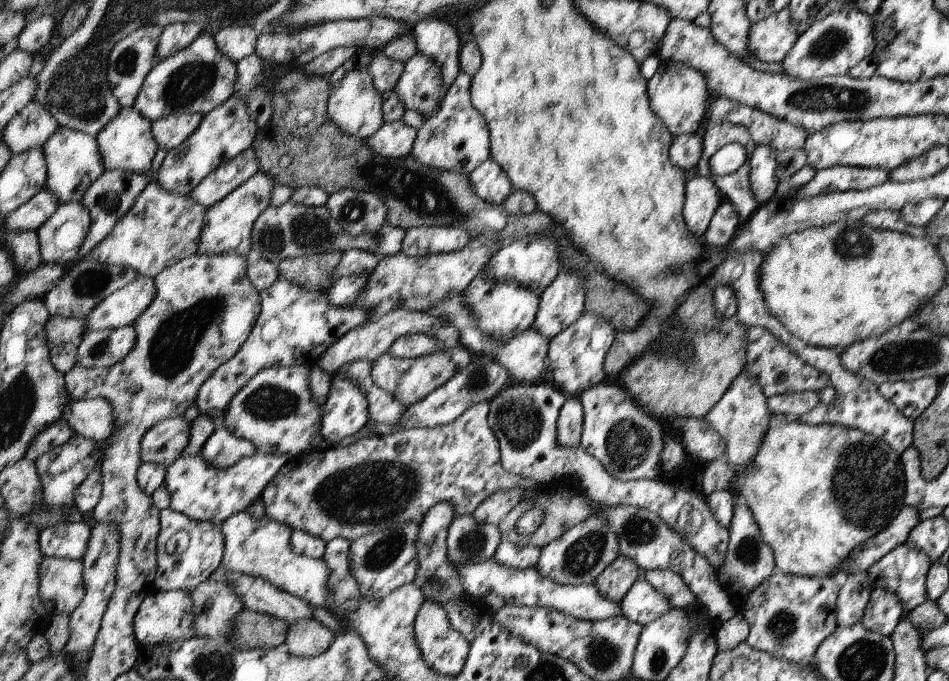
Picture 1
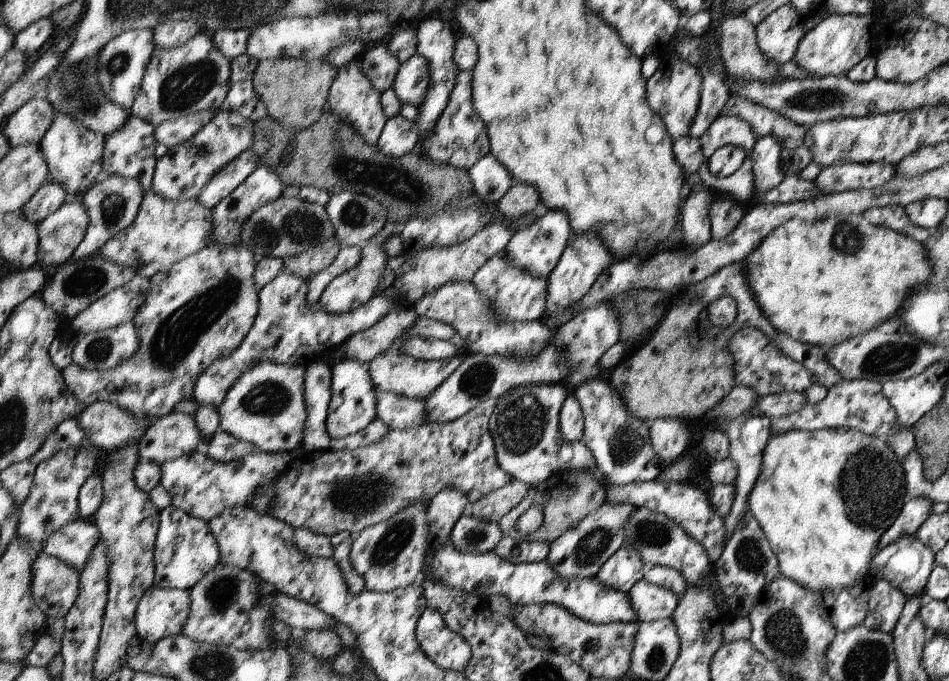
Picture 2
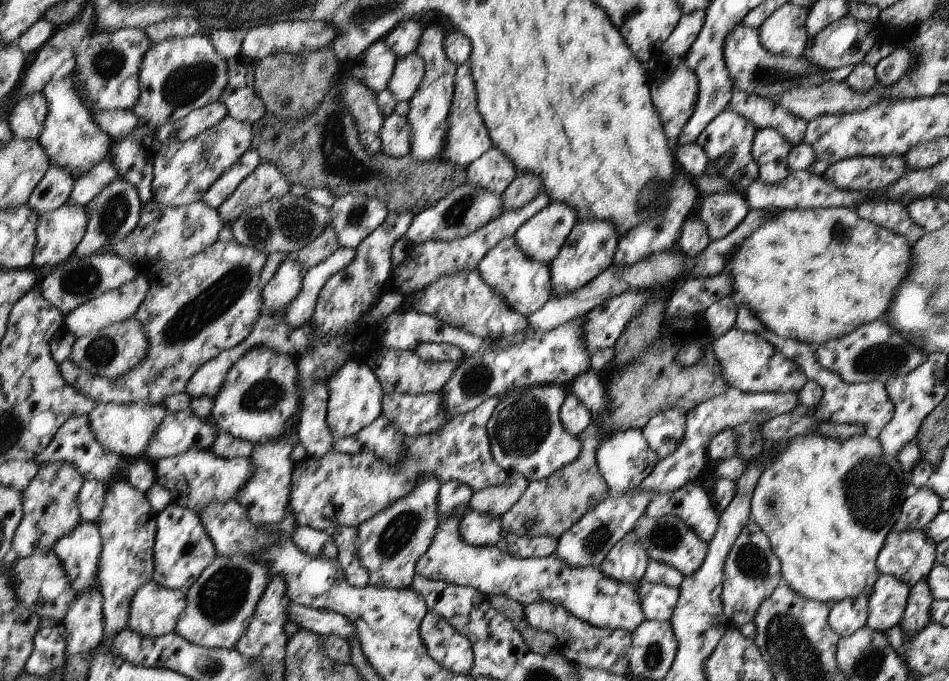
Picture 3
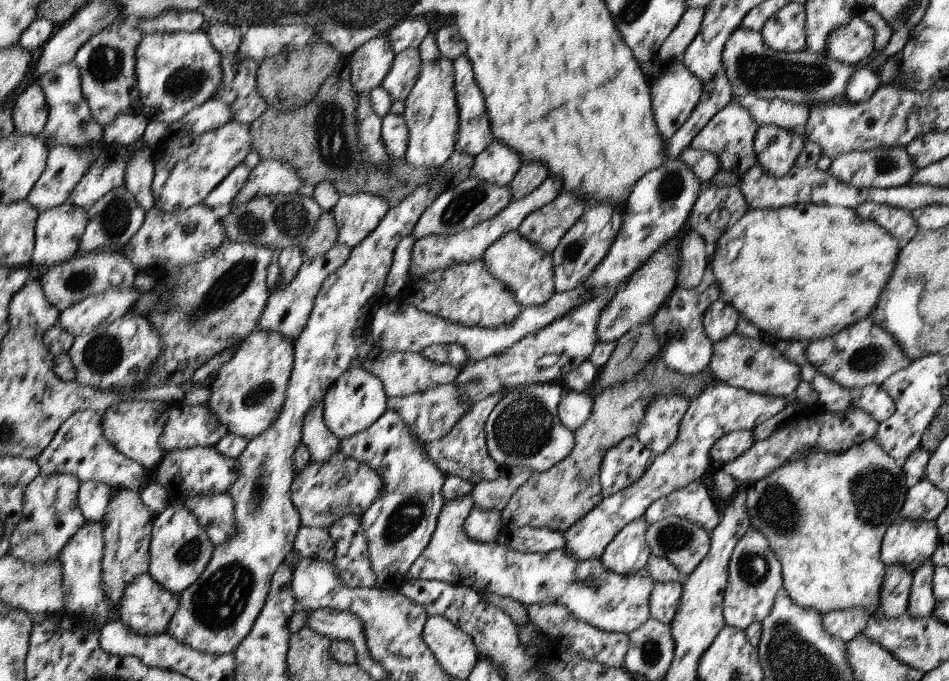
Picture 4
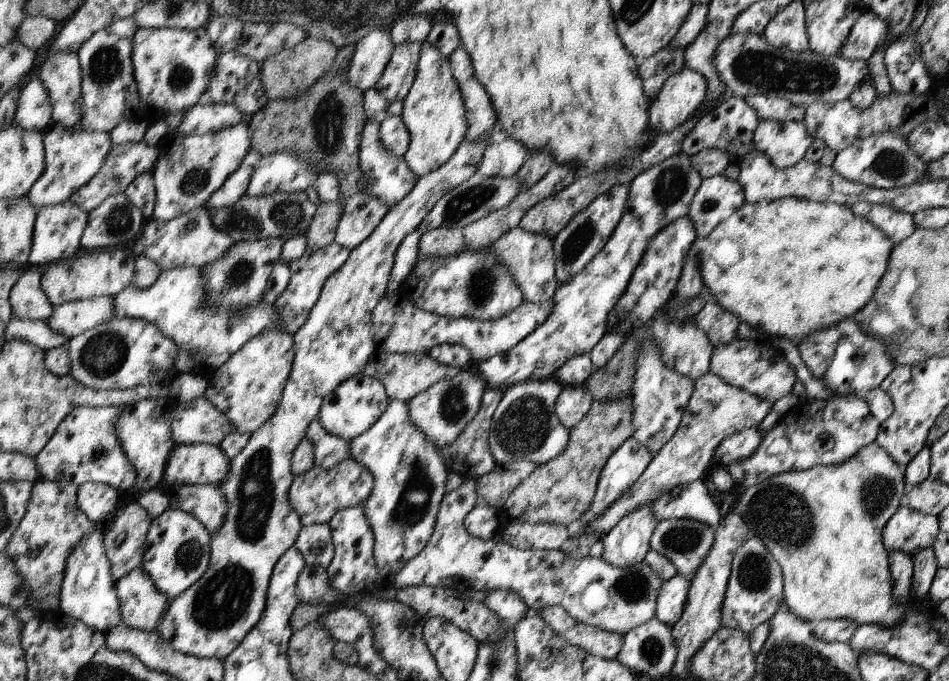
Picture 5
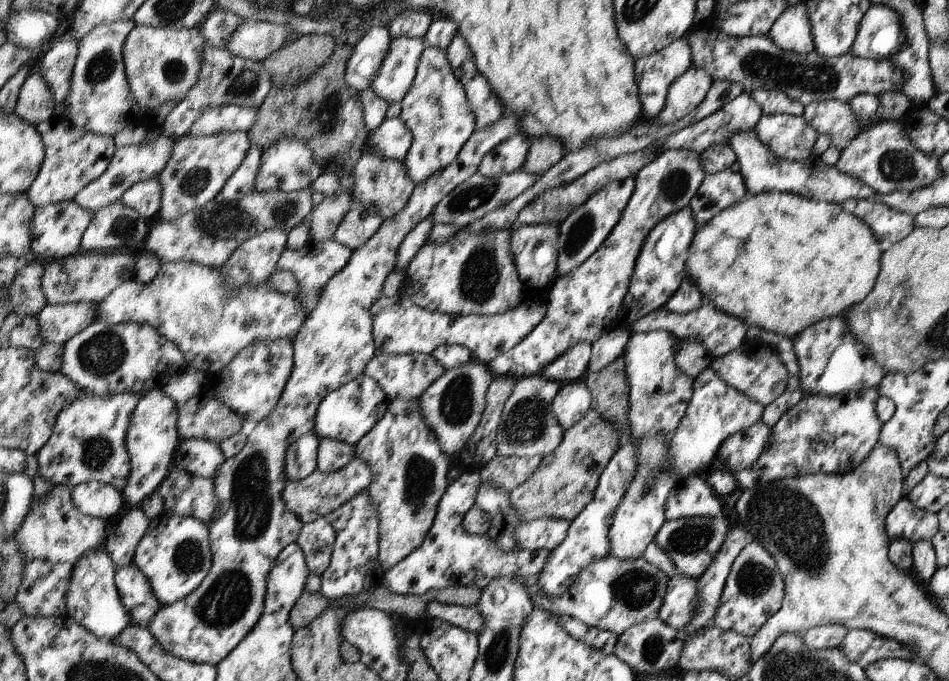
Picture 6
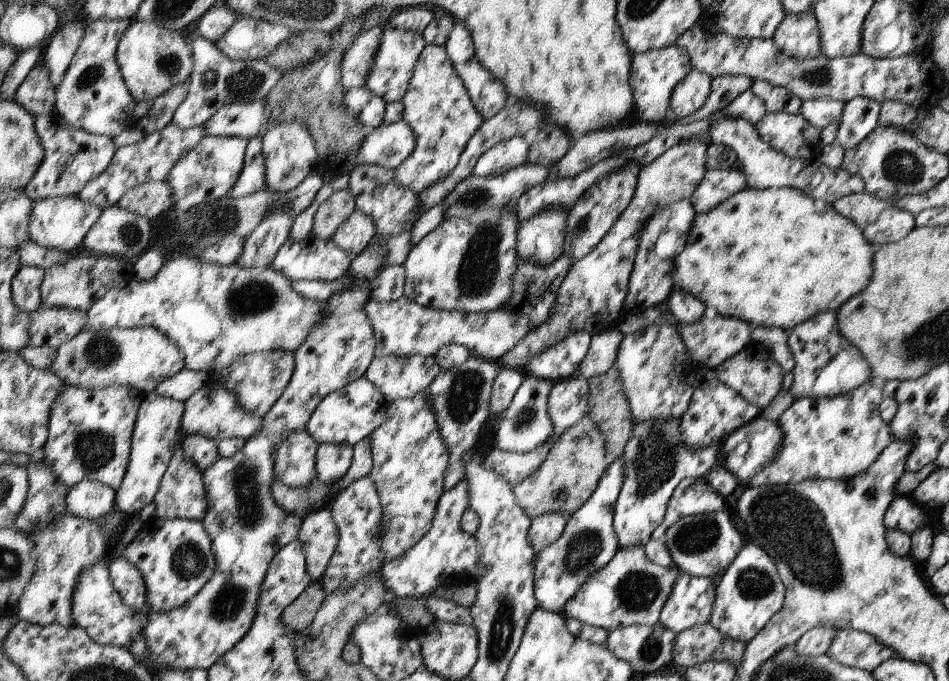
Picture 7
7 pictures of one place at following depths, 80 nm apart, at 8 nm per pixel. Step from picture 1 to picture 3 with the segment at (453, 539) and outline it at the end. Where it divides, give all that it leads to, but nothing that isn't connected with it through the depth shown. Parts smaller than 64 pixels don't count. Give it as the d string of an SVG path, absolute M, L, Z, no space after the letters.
M469 509L460 520L463 541L473 547L492 547L502 537L501 517L482 514Z

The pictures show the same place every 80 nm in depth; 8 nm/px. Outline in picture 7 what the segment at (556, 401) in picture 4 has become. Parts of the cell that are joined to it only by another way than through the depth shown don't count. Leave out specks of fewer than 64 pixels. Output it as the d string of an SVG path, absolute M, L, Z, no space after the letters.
M525 374L523 384L519 386L511 405L504 410L499 427L491 438L495 448L511 453L529 453L555 438L555 425L547 409L553 386L552 380Z

